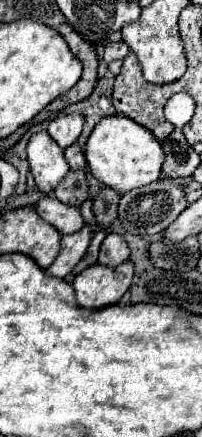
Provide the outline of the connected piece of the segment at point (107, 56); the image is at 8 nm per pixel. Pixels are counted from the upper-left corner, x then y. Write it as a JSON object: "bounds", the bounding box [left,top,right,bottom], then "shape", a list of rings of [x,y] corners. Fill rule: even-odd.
{"bounds":[103,40,129,64],"shape":[[[119,40],[119,42],[111,42],[111,44],[105,46],[103,60],[105,60],[107,64],[109,64],[111,60],[123,60],[123,58],[127,56],[127,52],[129,52],[129,46],[127,46],[123,40]]]}

